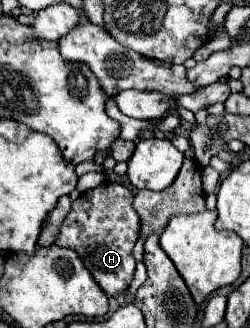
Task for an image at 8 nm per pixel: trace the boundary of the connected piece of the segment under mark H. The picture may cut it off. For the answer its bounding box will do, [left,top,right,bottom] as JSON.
[54,181,140,297]

